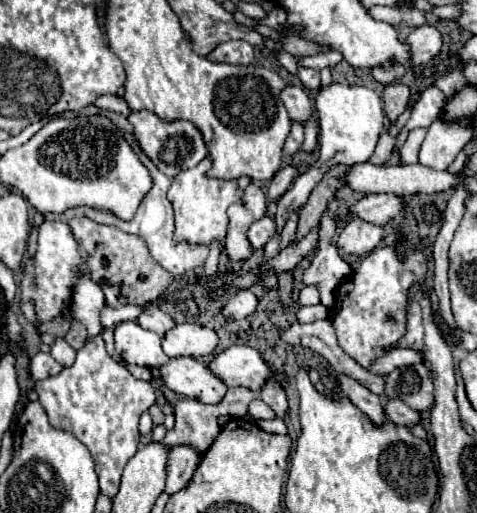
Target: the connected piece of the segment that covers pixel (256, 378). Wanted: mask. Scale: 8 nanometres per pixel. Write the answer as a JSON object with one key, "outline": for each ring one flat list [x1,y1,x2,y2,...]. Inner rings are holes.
{"outline":[[249,346,227,348,211,360,207,368,227,386,247,386,251,390,259,390,269,378,275,378,281,384,285,382,285,378,273,372,261,354]]}

